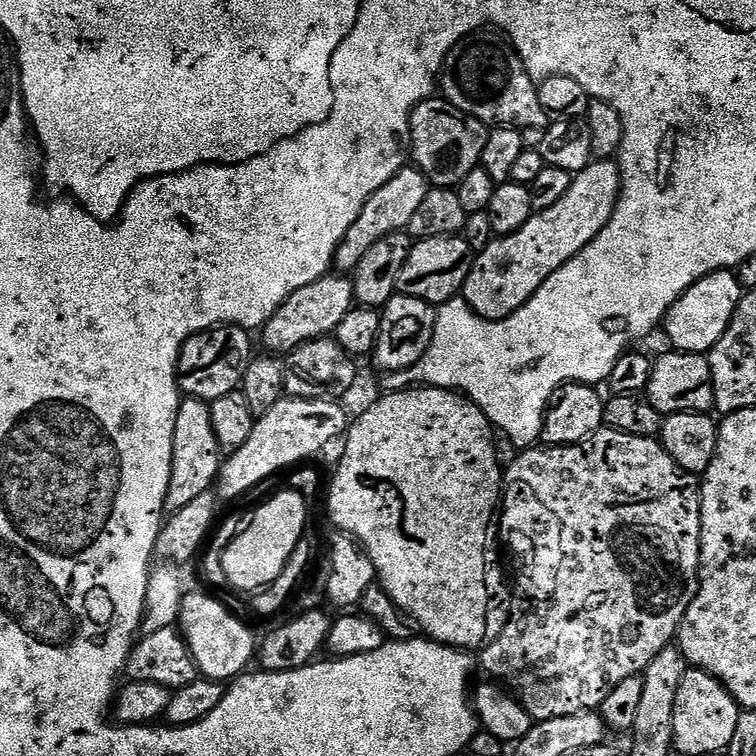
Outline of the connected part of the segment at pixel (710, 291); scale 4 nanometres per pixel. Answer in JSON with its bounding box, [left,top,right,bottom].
[662,270,741,352]

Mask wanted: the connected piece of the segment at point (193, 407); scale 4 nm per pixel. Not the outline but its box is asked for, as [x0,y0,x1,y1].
[164,399,222,513]

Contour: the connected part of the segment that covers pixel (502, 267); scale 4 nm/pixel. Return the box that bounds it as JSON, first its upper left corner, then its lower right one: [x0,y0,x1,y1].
[463,160,620,320]

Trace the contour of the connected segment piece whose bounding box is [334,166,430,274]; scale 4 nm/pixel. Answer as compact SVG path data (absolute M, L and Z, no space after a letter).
M400 168L398 174L394 174L394 178L390 178L390 182L386 182L386 186L379 188L366 202L366 206L362 206L362 214L358 214L354 226L346 230L346 238L342 238L342 242L336 247L335 271L340 274L355 272L358 262L362 262L362 257L374 247L378 238L386 238L386 234L391 232L405 231L410 218L414 218L418 206L425 200L429 187L428 180L419 168Z

